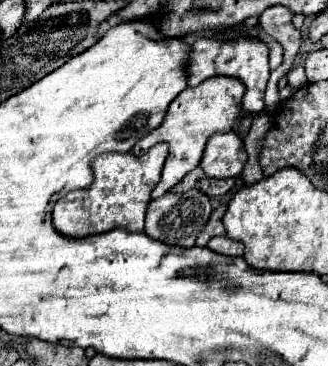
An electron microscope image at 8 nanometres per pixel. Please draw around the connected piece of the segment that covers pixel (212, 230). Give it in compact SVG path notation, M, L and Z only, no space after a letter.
M220 204L220 206L212 212L212 216L210 216L210 220L208 220L208 224L206 224L206 228L200 232L200 236L198 236L198 240L196 240L196 246L206 246L210 238L214 238L214 236L224 236L224 234L226 234L226 230L224 230L224 226L222 226L222 216L224 216L224 212L226 212L226 204Z

